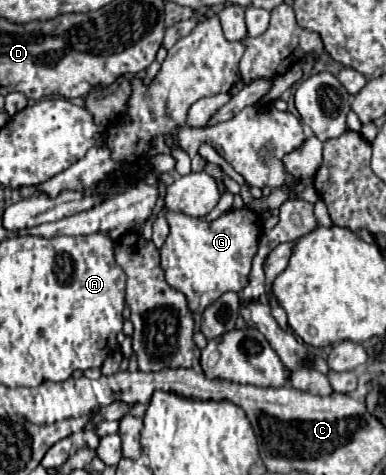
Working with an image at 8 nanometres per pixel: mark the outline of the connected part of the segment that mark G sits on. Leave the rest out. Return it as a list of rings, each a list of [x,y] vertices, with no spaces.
[[[232,208],[212,222],[174,210],[164,210],[164,216],[170,226],[170,234],[160,248],[160,266],[164,270],[166,282],[186,296],[192,314],[202,314],[224,292],[244,290],[262,232],[262,218],[254,210]]]

